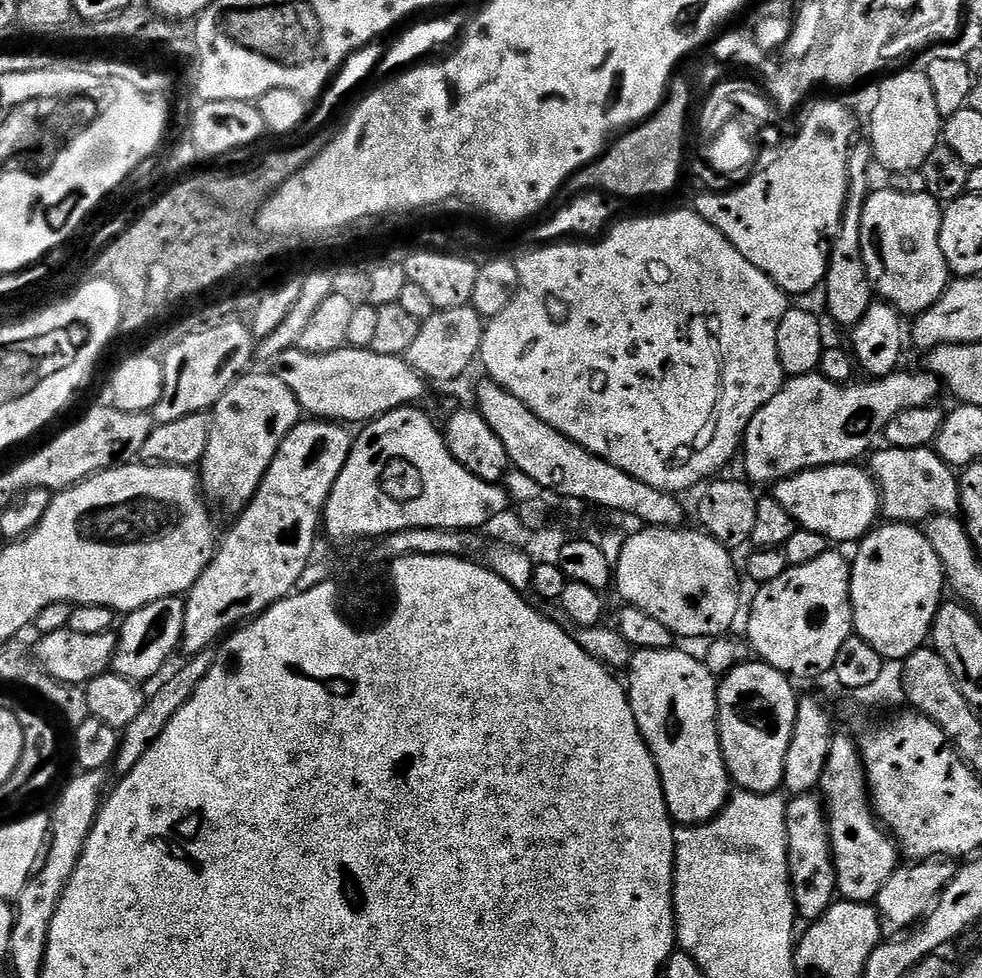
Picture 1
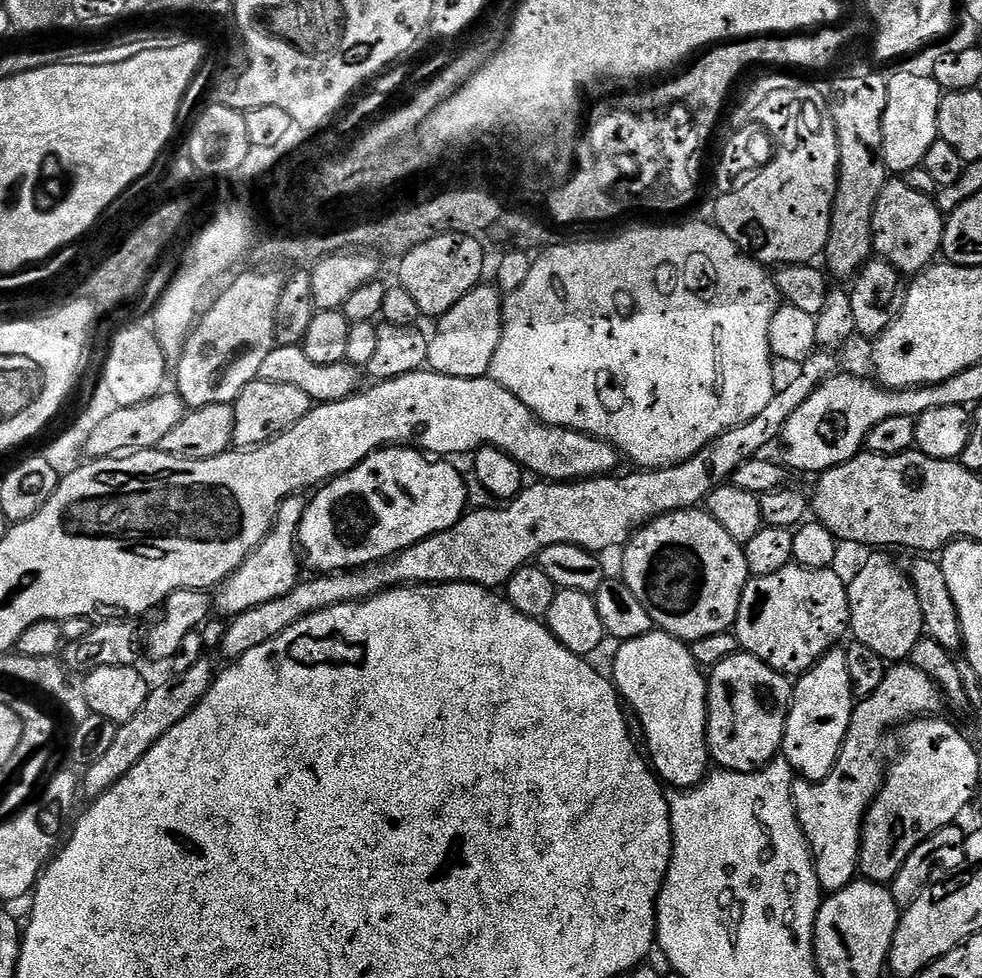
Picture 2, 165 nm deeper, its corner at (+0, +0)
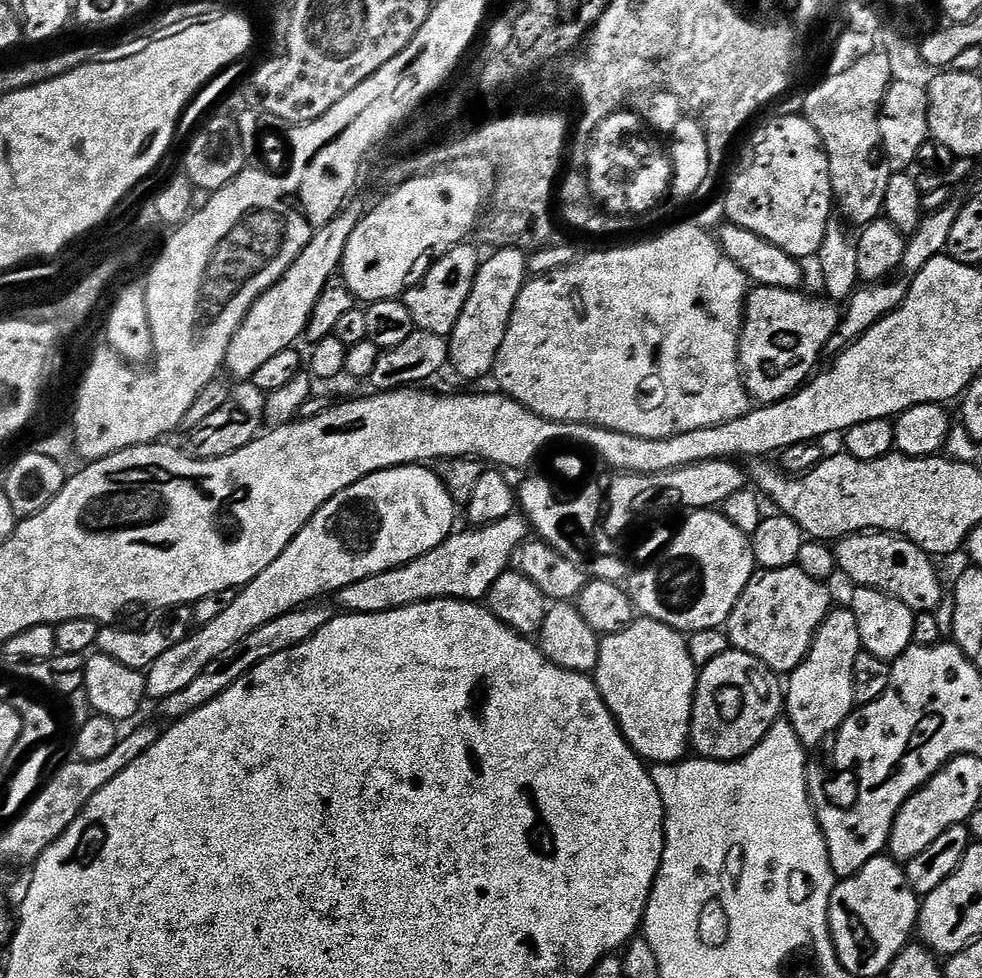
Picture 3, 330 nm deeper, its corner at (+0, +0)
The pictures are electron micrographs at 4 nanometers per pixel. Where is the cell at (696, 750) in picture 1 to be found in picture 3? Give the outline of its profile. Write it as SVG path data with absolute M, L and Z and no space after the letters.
M633 619L629 628L601 639L594 679L629 746L641 760L652 764L675 764L685 759L687 752L684 751L690 748L692 703L696 697L698 669L690 658L688 641L681 633L657 620Z

